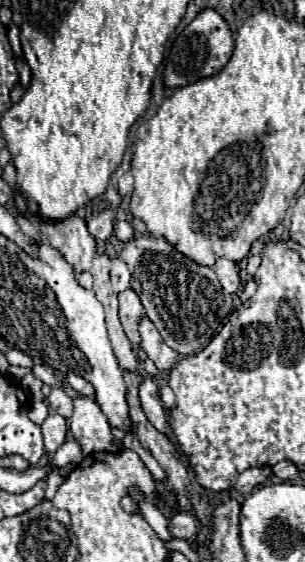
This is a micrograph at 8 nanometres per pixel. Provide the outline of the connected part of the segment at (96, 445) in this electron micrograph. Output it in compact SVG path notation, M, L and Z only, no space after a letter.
M77 395L73 401L75 401L75 413L69 421L69 433L73 441L79 443L83 455L95 451L119 451L119 447L111 443L113 441L111 427L105 415L101 413L99 405L95 403L95 399Z

